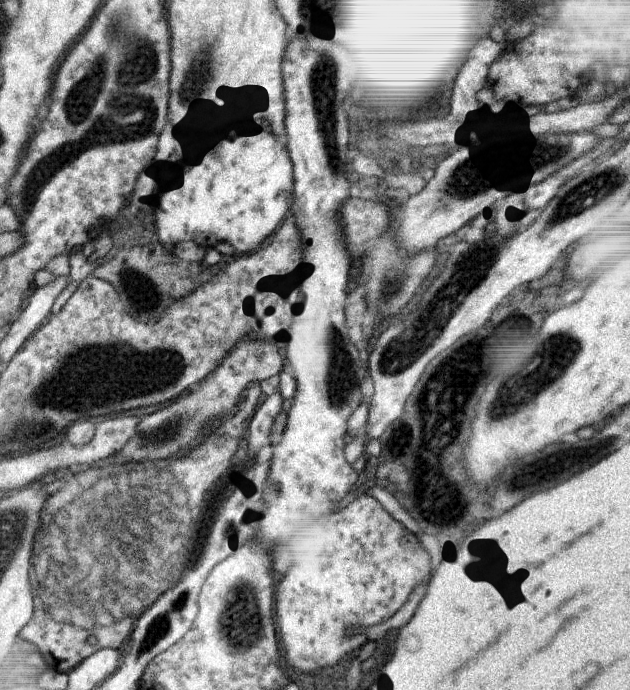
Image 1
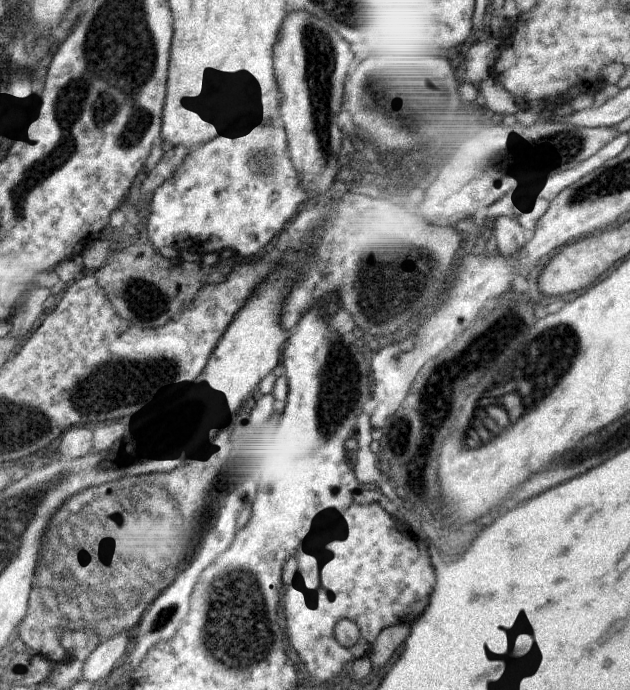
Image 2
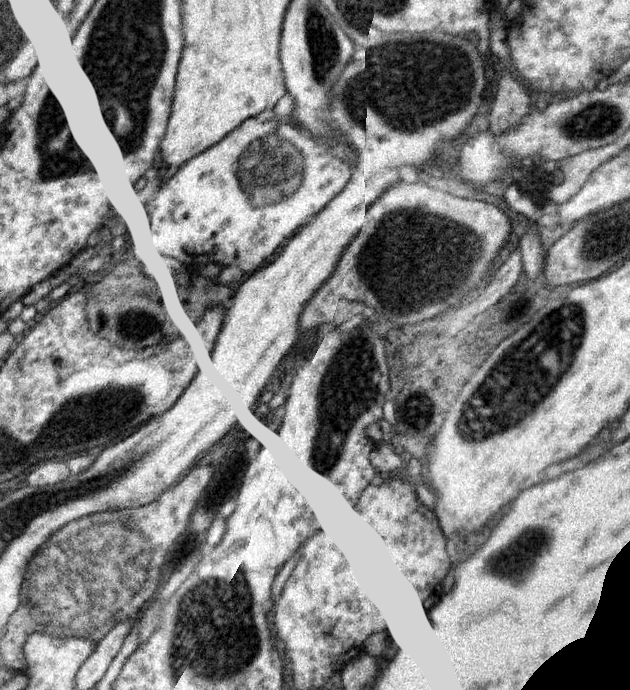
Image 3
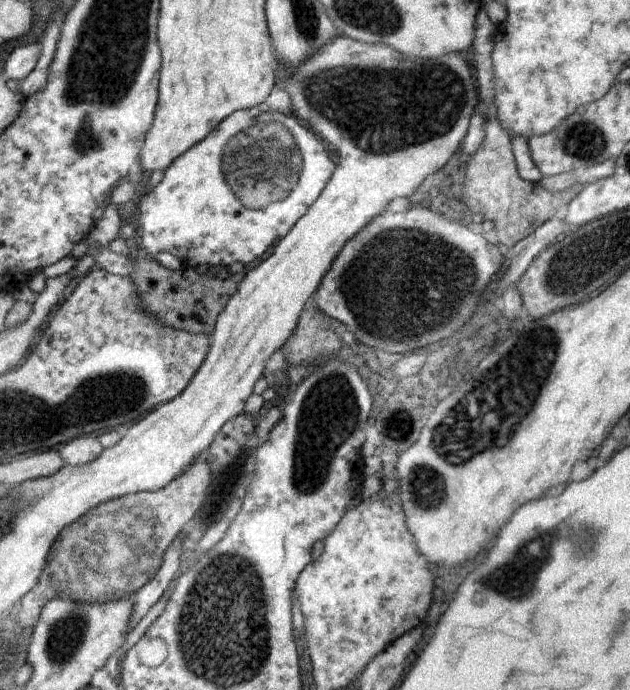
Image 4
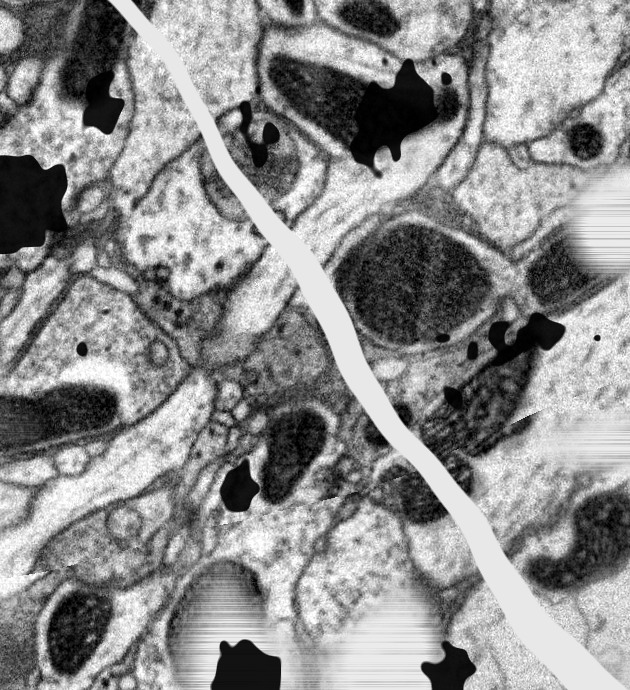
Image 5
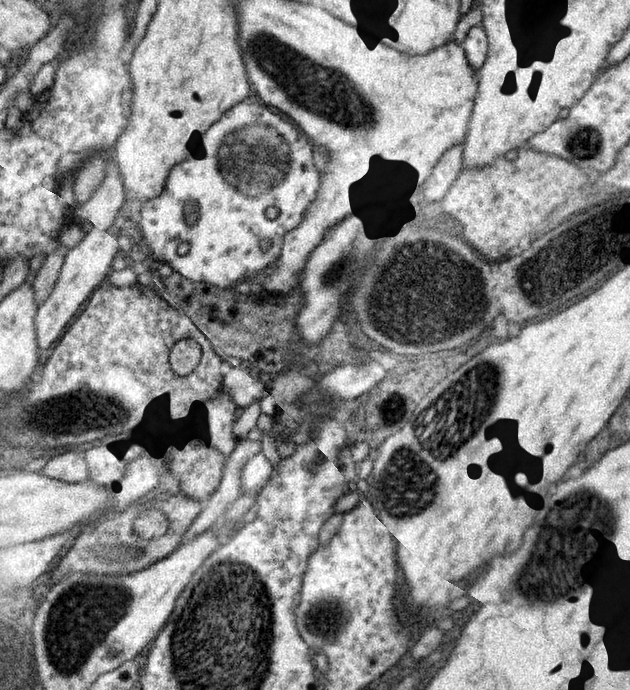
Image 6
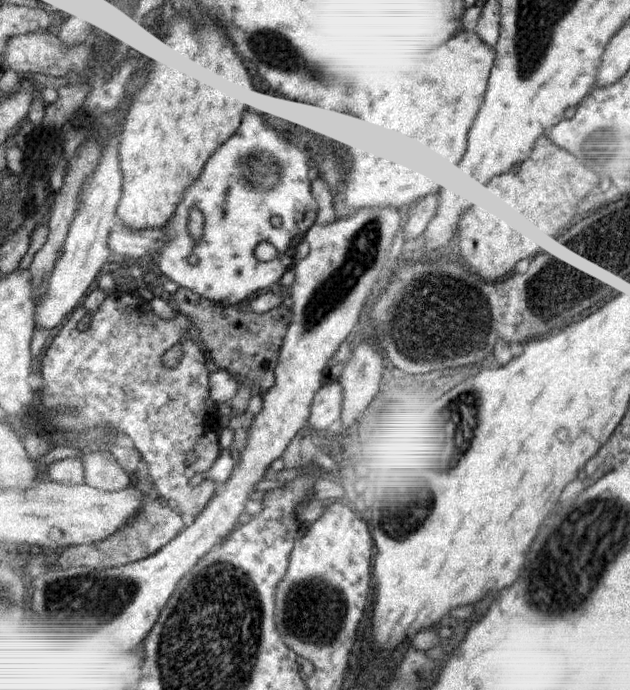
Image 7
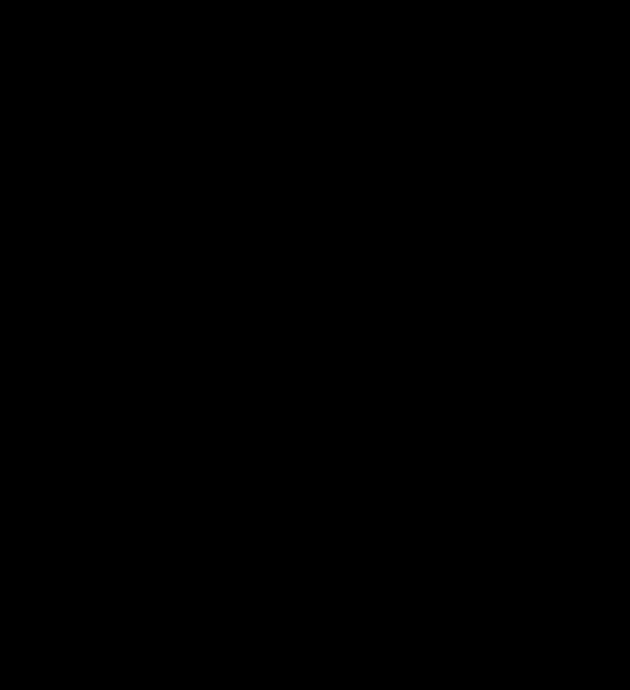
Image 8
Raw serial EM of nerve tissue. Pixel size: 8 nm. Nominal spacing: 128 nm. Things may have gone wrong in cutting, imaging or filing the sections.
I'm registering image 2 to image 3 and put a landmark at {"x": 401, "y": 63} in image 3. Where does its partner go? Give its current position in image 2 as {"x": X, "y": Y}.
{"x": 387, "y": 82}

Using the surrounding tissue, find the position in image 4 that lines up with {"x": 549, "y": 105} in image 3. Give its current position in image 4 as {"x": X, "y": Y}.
{"x": 530, "y": 126}

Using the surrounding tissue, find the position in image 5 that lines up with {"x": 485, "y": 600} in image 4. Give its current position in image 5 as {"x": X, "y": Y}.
{"x": 486, "y": 605}

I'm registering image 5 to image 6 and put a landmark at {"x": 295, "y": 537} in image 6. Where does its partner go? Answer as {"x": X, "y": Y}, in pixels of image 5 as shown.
{"x": 287, "y": 537}

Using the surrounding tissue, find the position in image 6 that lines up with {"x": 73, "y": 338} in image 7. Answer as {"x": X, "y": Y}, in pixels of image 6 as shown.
{"x": 87, "y": 333}

